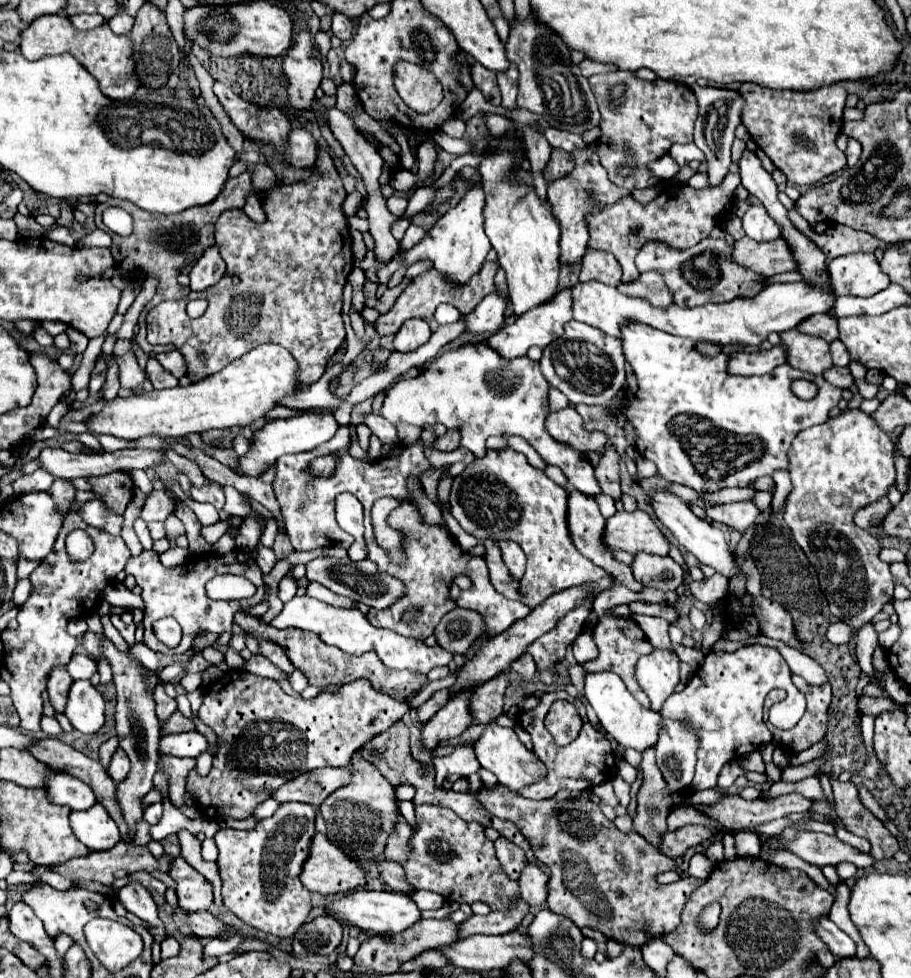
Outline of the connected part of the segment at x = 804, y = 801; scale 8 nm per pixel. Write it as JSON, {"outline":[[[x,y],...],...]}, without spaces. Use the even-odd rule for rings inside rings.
{"outline":[[[789,793],[769,801],[763,801],[763,799],[745,801],[739,795],[727,795],[715,805],[709,805],[709,807],[701,805],[695,809],[723,823],[727,831],[733,831],[733,827],[741,827],[741,831],[749,831],[749,829],[755,829],[759,823],[767,823],[773,819],[785,817],[789,813],[805,813],[811,807],[813,807],[811,799],[799,793]]]}

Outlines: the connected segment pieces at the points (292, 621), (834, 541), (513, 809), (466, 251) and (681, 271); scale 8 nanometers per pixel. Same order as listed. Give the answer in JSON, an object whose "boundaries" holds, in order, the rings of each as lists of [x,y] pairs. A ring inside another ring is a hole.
{"boundaries":[[[[307,595],[293,597],[269,625],[275,629],[297,627],[303,631],[311,631],[325,643],[335,645],[349,655],[363,655],[367,651],[375,651],[379,659],[385,663],[385,667],[407,669],[407,671],[415,671],[417,675],[427,675],[433,667],[447,665],[451,661],[451,653],[443,651],[441,647],[427,647],[421,639],[409,639],[403,635],[395,635],[393,631],[387,631],[383,627],[373,627],[359,609],[333,607]]],[[[847,409],[837,417],[829,417],[827,423],[801,431],[789,449],[793,491],[785,503],[785,523],[793,531],[795,541],[801,545],[801,549],[805,551],[805,555],[809,557],[811,565],[819,575],[819,583],[827,597],[831,615],[835,615],[839,621],[847,623],[853,629],[853,635],[847,645],[855,663],[857,663],[855,645],[859,631],[863,629],[865,623],[873,619],[873,615],[881,611],[881,607],[887,601],[893,601],[893,577],[889,565],[879,559],[881,551],[879,539],[859,529],[853,523],[853,513],[887,495],[887,487],[895,481],[893,447],[895,447],[893,439],[873,421],[873,415],[861,409]]],[[[495,785],[493,789],[483,787],[477,793],[477,799],[483,803],[483,807],[487,807],[491,815],[513,821],[523,833],[523,837],[529,841],[537,861],[549,869],[551,877],[547,883],[549,887],[547,903],[551,911],[571,919],[579,929],[585,929],[585,927],[597,929],[605,937],[615,939],[623,945],[643,947],[647,941],[669,935],[671,931],[675,931],[675,927],[679,927],[681,911],[687,903],[687,897],[691,897],[691,893],[699,889],[705,881],[685,877],[679,883],[671,883],[671,885],[657,883],[659,873],[677,871],[677,861],[671,857],[665,857],[655,845],[651,845],[637,831],[629,831],[629,833],[619,831],[613,825],[613,821],[603,815],[601,807],[591,801],[591,795],[593,791],[559,791],[555,799],[533,801],[517,793],[509,793],[501,785]],[[617,853],[623,853],[625,865],[619,865],[615,861]]],[[[473,187],[471,191],[465,193],[465,197],[451,207],[423,237],[423,241],[419,241],[415,247],[407,249],[407,251],[399,251],[399,255],[395,255],[395,259],[391,259],[391,263],[383,263],[383,267],[379,267],[379,283],[387,285],[391,275],[399,269],[407,269],[413,263],[421,261],[421,259],[429,259],[433,261],[435,269],[447,277],[451,277],[457,283],[465,283],[471,275],[475,275],[487,253],[491,249],[491,243],[485,235],[485,227],[483,227],[483,209],[485,209],[485,193],[479,187]]],[[[703,239],[695,247],[675,251],[673,247],[663,247],[663,243],[645,243],[637,255],[637,269],[661,271],[665,283],[673,289],[675,303],[679,307],[699,307],[711,303],[727,303],[737,297],[753,297],[763,289],[761,275],[743,269],[731,259],[731,247],[723,239]]]]}

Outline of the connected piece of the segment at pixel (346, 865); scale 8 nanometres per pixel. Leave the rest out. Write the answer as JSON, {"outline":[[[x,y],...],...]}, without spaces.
{"outline":[[[315,833],[299,879],[309,891],[335,895],[365,885],[365,871],[357,861],[329,843],[323,833]]]}

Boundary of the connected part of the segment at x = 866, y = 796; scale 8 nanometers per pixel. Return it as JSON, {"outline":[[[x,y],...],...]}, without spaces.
{"outline":[[[857,785],[857,787],[859,791],[859,799],[863,805],[878,819],[889,819],[887,813],[883,810],[879,803],[877,803],[878,801],[871,794],[869,794],[870,792],[864,786]]]}

